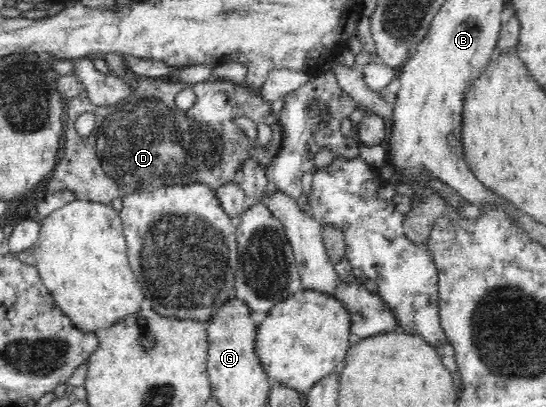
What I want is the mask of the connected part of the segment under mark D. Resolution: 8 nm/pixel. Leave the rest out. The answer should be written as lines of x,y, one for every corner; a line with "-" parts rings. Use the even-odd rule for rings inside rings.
139,78
128,82
134,88
134,94
114,106
96,106
87,92
68,99
64,115
64,146
50,184
46,186
47,192
58,194
67,191
78,200
108,205
115,198
133,192
194,181
202,181
216,190
234,180
248,157
268,166
280,152
284,131
278,116
272,114
272,103
264,96
252,96
238,114
251,121
254,131
258,124
266,124
272,130
267,144
254,142
254,146
250,146
248,136
234,122
236,83
212,80
190,85
169,78
-
185,87
192,88
196,95
195,103
188,110
180,109
174,103
175,95
-
84,112
92,112
96,116
95,127
87,137
80,136
74,128

